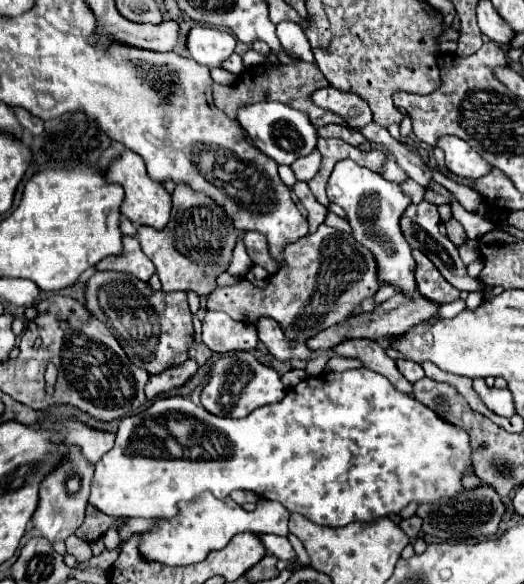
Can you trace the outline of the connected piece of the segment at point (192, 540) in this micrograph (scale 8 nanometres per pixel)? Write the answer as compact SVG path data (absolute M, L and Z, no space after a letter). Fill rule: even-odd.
M204 493L204 497L198 497L196 501L180 505L180 513L174 519L158 519L158 525L142 535L140 553L146 559L160 561L164 565L192 565L202 561L206 553L226 547L228 541L240 531L250 531L256 535L288 535L288 517L288 509L276 501L260 499L254 511L246 511L230 497L216 499L212 493Z

